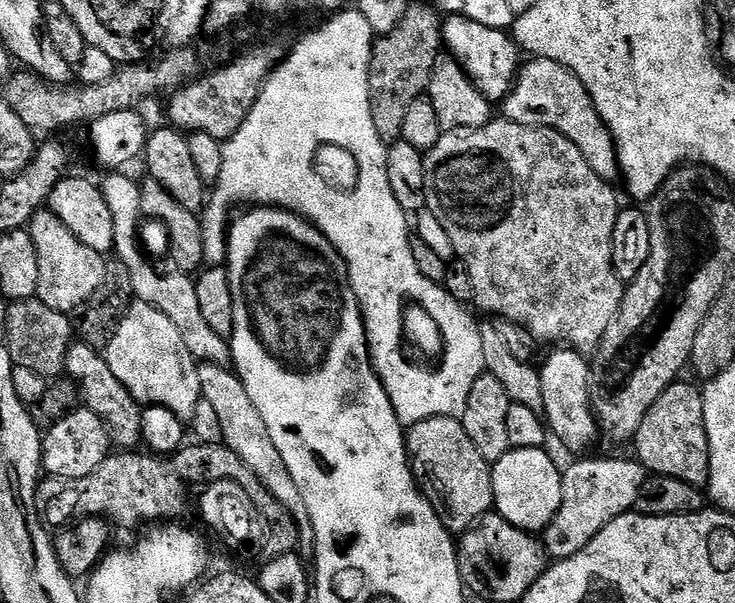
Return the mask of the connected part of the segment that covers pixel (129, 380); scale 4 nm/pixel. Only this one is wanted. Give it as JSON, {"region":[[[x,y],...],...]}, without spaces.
{"region":[[[133,303],[116,333],[109,338],[103,358],[110,370],[114,370],[114,378],[130,390],[141,406],[166,406],[166,410],[174,410],[185,422],[191,421],[194,410],[198,410],[198,402],[202,399],[198,361],[186,350],[178,326],[153,304]]]}

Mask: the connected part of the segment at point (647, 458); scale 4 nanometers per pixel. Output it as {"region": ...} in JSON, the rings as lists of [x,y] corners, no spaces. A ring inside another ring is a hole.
{"region":[[[671,384],[650,406],[642,426],[638,426],[634,437],[635,459],[649,473],[678,478],[687,484],[707,485],[710,474],[710,446],[704,421],[704,393],[692,384]]]}

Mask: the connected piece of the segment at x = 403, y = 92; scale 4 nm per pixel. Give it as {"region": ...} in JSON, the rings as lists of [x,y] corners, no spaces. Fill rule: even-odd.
{"region":[[[428,2],[409,3],[406,14],[394,30],[379,37],[373,43],[370,58],[370,114],[374,118],[374,130],[383,138],[385,145],[394,144],[402,137],[402,125],[414,98],[425,95],[430,86],[430,74],[434,74],[434,62],[442,56],[442,16]]]}

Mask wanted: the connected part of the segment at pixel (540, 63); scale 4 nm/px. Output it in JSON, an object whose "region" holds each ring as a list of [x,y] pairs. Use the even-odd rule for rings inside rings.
{"region":[[[532,58],[529,61],[517,72],[512,93],[502,101],[503,119],[518,122],[522,126],[552,128],[555,132],[561,132],[570,138],[570,142],[574,142],[574,146],[578,146],[578,150],[582,150],[594,174],[606,181],[615,181],[618,176],[616,143],[606,122],[602,122],[586,86],[582,86],[580,79],[558,62],[543,58]]]}

